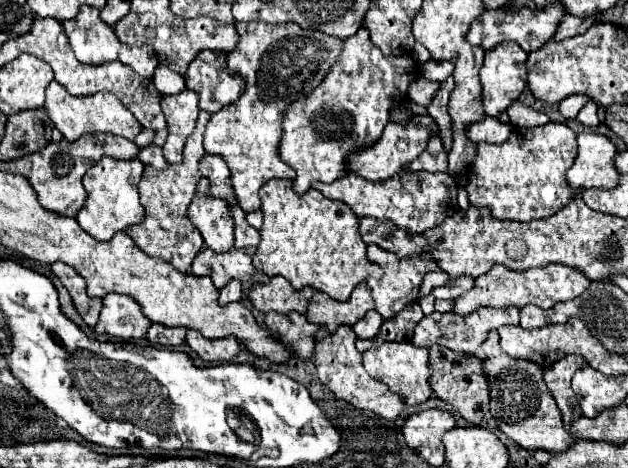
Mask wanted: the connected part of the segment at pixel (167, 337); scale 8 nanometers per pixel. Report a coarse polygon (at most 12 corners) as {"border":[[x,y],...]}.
{"border":[[152,323],[146,339],[158,345],[182,345],[186,329]]}

